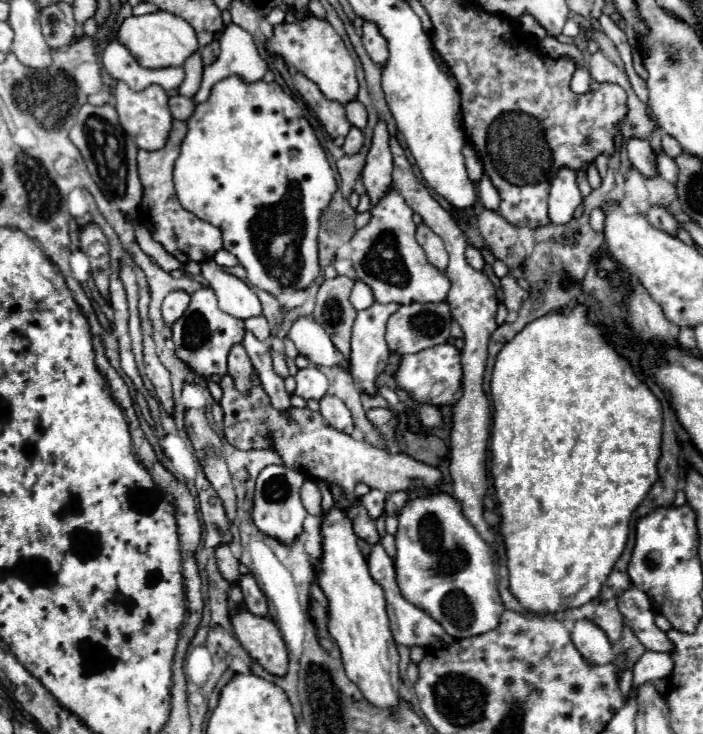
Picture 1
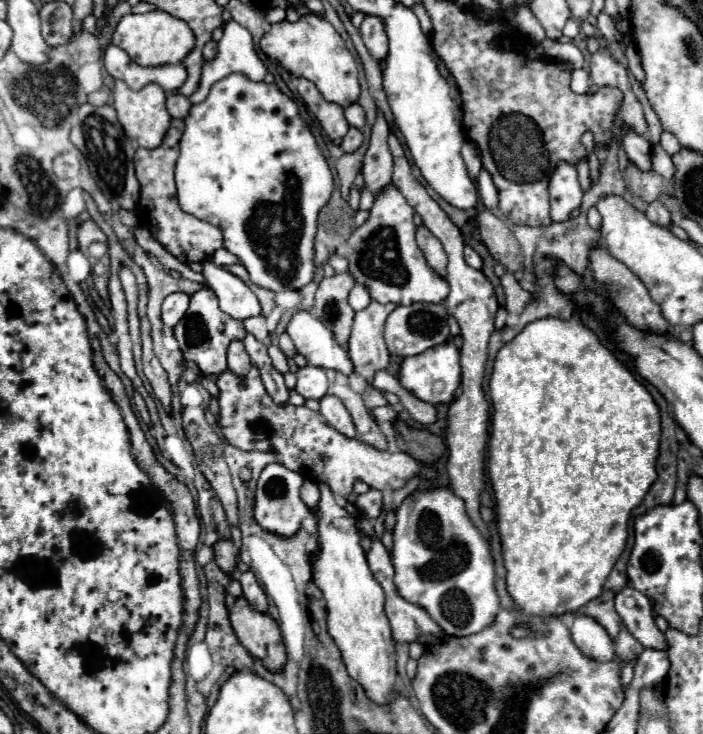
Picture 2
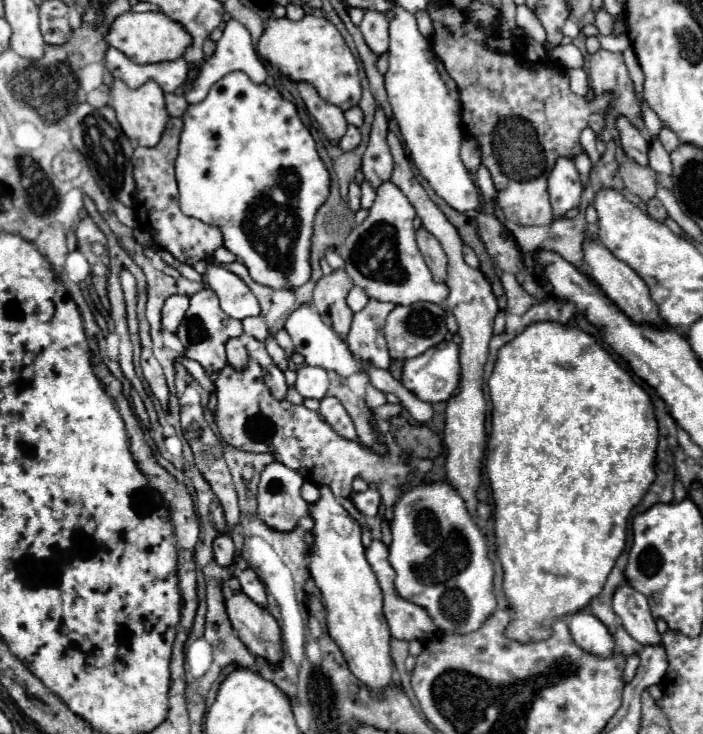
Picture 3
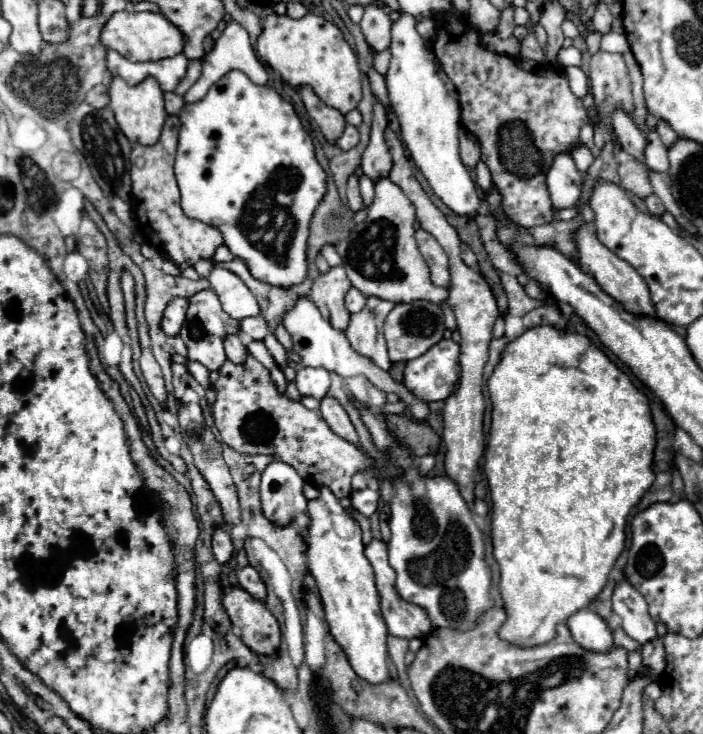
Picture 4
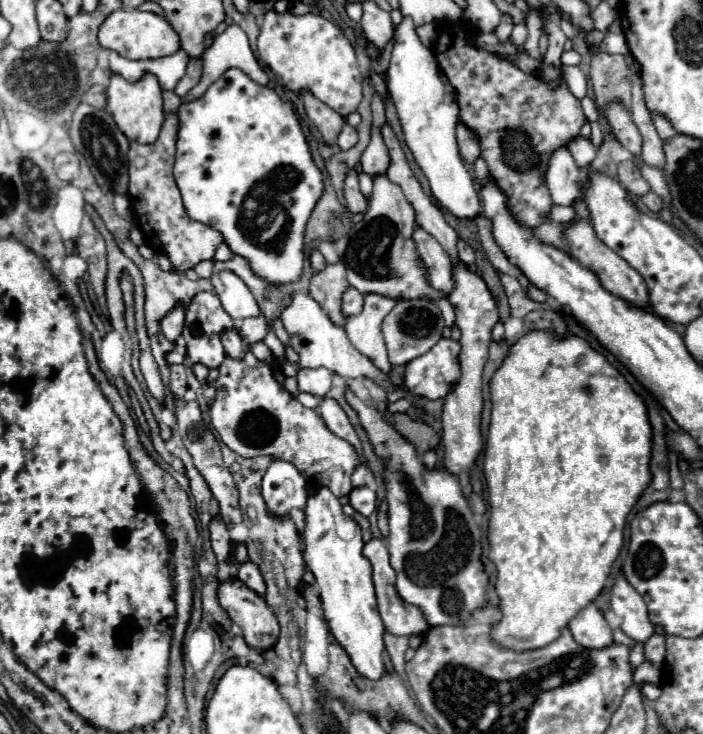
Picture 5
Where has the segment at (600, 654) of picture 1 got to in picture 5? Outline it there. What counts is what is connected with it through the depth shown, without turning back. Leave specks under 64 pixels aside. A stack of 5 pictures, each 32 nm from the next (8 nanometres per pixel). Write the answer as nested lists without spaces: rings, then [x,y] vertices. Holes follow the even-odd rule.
[[[590,604],[584,610],[580,610],[568,622],[568,628],[574,640],[584,648],[600,650],[612,644],[612,628],[608,626],[604,614],[598,610],[596,604]]]

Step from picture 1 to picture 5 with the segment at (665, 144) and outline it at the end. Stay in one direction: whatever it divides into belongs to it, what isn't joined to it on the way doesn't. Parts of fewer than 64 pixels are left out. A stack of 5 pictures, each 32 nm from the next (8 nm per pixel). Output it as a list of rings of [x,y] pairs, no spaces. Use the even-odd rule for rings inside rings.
[[[652,114],[652,120],[654,120],[654,126],[656,126],[656,130],[658,130],[658,134],[660,134],[662,140],[670,140],[672,136],[676,136],[676,130],[672,128],[672,124],[664,116]]]

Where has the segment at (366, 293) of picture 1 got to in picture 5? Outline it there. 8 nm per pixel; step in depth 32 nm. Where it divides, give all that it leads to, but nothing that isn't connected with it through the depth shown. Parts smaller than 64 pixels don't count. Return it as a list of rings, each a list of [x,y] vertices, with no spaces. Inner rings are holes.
[[[348,288],[344,292],[344,304],[342,304],[342,310],[346,316],[352,316],[352,314],[358,314],[364,306],[364,296],[356,290],[356,288]]]

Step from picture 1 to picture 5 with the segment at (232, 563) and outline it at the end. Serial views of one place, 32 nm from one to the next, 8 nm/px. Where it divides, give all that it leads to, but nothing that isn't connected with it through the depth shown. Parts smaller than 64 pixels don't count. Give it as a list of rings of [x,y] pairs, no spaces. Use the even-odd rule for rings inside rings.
[[[214,518],[210,522],[210,542],[212,542],[212,550],[218,562],[224,562],[230,558],[232,554],[232,540],[228,536],[228,528],[220,518]]]

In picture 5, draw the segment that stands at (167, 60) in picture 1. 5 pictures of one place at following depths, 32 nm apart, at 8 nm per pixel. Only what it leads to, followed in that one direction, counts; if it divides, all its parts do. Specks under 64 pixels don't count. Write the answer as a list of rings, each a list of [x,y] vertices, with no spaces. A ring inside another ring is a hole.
[[[124,8],[124,10],[112,12],[102,24],[98,32],[98,40],[104,48],[114,50],[128,60],[160,58],[160,56],[170,56],[172,52],[180,50],[180,36],[176,36],[176,30],[168,24],[164,16],[152,14],[152,12],[140,12],[136,8],[128,8],[128,10]]]

